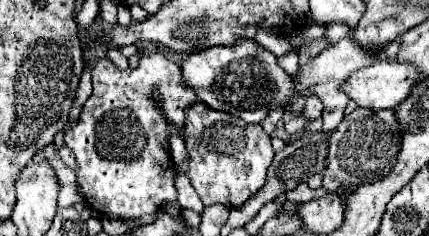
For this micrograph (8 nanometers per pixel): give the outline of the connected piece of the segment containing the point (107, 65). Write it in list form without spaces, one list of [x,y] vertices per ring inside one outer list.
[[[162,53],[142,55],[136,69],[118,69],[104,57],[92,69],[92,85],[94,91],[82,107],[80,121],[66,133],[66,147],[74,153],[76,179],[84,201],[96,213],[118,219],[138,219],[164,209],[176,201],[176,171],[166,151],[166,121],[152,99],[152,89],[160,91],[160,105],[180,131],[184,109],[196,103],[196,93],[180,79],[178,65]]]

